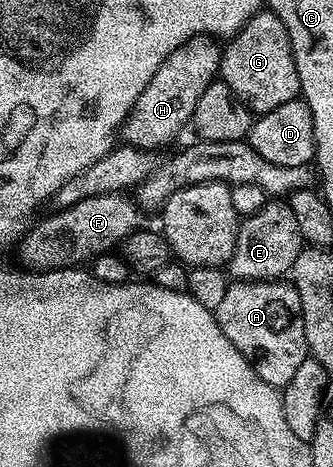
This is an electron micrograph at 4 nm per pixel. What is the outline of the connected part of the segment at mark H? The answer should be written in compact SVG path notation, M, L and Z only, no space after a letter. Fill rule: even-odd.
M211 34L191 36L161 66L157 66L157 74L149 78L149 86L141 90L137 102L132 106L121 129L124 141L140 147L152 147L174 138L183 127L191 124L191 115L197 110L197 102L201 102L201 94L219 76L219 63L223 61L221 44Z

